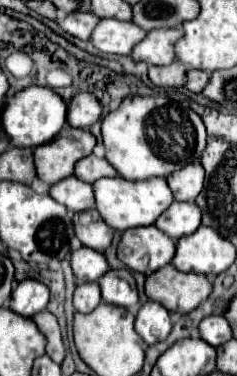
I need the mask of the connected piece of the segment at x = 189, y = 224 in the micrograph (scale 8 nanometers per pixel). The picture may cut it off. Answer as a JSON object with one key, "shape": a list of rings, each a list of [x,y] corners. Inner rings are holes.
{"shape":[[[171,203],[171,207],[159,215],[155,221],[155,227],[169,235],[173,241],[177,241],[183,235],[191,235],[201,225],[199,207],[195,203]]]}

